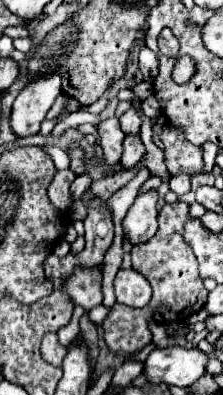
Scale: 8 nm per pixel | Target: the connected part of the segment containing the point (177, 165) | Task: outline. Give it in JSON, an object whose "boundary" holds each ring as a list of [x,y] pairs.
{"boundary":[[[166,124],[160,135],[164,145],[164,162],[170,174],[200,174],[204,168],[202,148],[190,144],[182,131]]]}

